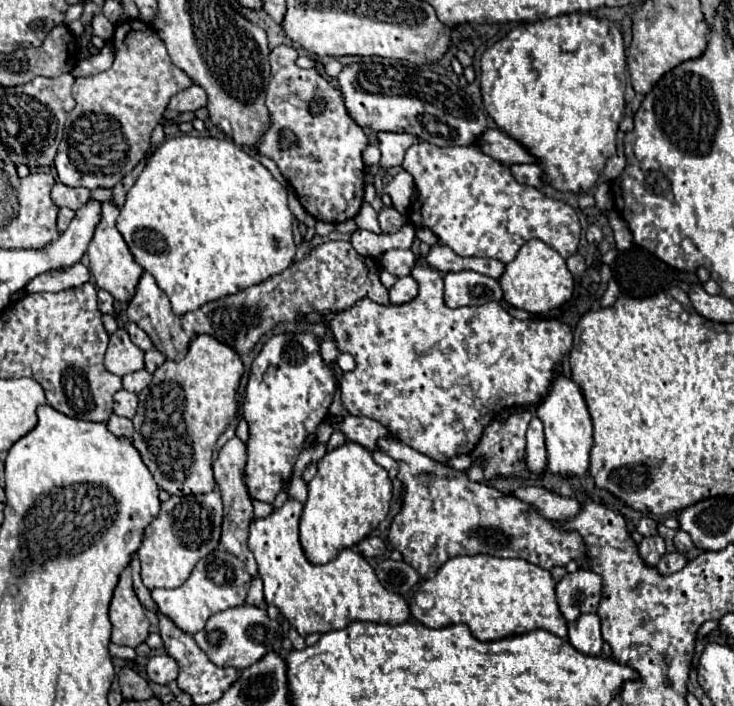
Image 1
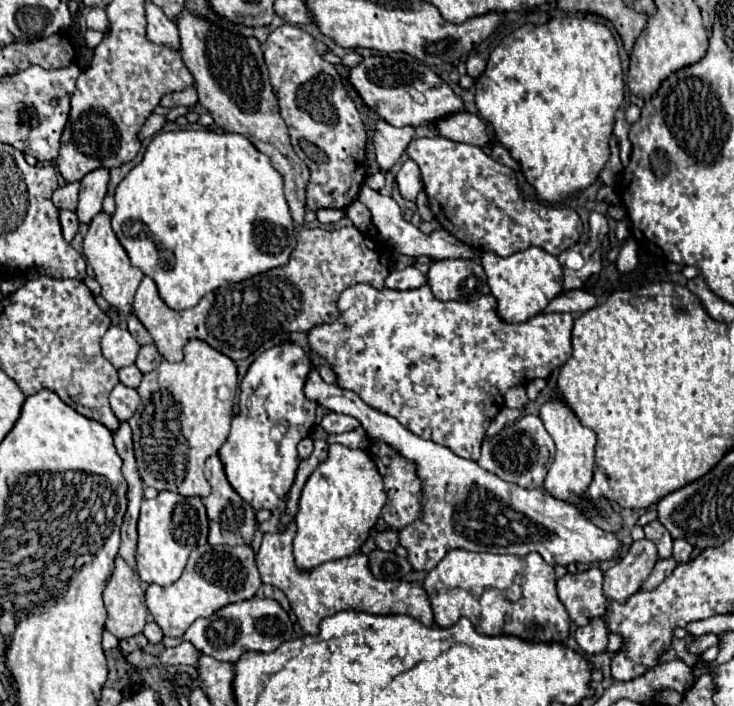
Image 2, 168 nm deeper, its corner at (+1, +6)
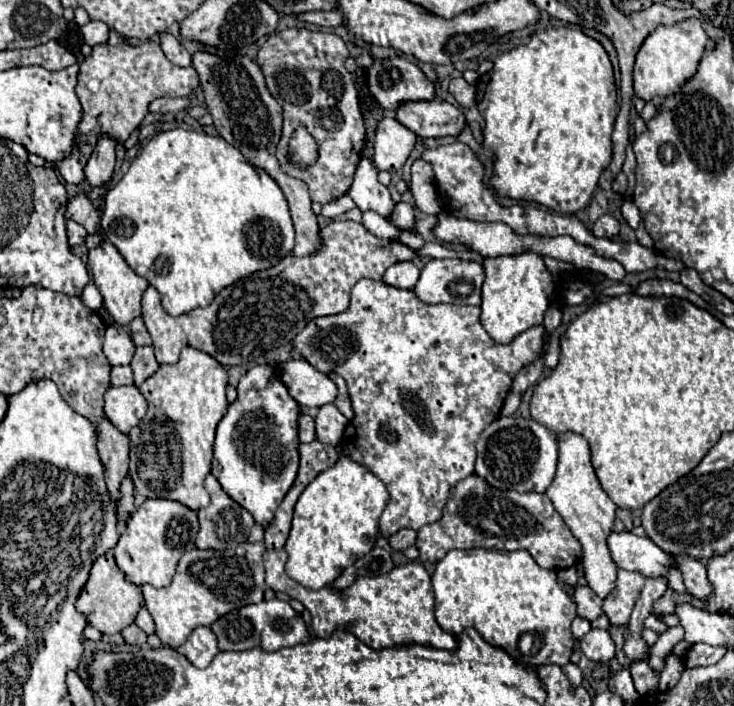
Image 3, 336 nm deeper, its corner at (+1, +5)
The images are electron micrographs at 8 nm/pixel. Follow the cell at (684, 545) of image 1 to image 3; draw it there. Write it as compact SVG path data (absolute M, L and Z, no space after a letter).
M680 555L676 557L676 561L680 563L686 589L692 593L692 597L706 601L712 595L712 585L706 577L706 567L698 559L692 559L688 555Z

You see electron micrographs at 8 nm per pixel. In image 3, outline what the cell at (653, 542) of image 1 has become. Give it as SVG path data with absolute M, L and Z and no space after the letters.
M624 569L618 571L616 587L604 599L604 607L602 607L612 625L624 627L628 623L636 597L640 595L640 589L644 587L644 581L646 581L646 577L636 571L624 571Z

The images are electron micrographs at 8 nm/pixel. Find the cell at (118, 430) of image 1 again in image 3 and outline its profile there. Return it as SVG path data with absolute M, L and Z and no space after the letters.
M130 477L124 479L124 483L122 483L122 499L120 499L118 505L120 505L120 507L118 507L118 513L120 513L118 531L124 531L126 521L128 521L130 513L134 511L134 487L132 487L132 479L130 479Z

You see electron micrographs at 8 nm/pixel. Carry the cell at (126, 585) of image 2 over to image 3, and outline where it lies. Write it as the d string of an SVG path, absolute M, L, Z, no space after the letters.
M108 551L108 553L104 553L104 557L98 557L92 563L88 581L86 581L84 589L80 591L80 597L76 599L76 609L80 609L80 613L84 613L84 617L88 617L88 623L92 627L96 627L100 633L114 635L134 623L136 613L142 607L142 603L144 603L144 597L142 597L140 587L134 583L128 583L124 579L124 573L118 569L112 553Z

